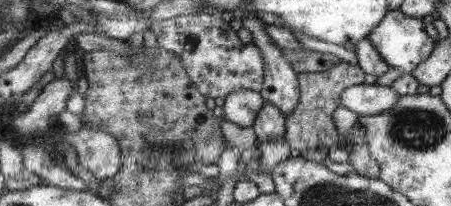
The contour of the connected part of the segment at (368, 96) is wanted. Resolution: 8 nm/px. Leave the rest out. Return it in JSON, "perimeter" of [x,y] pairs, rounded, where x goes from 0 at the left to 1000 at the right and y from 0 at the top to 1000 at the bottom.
{"perimeter":[[[794,408],[772,417],[756,451],[756,519],[798,563],[827,563],[865,539],[887,471],[867,417]]]}

